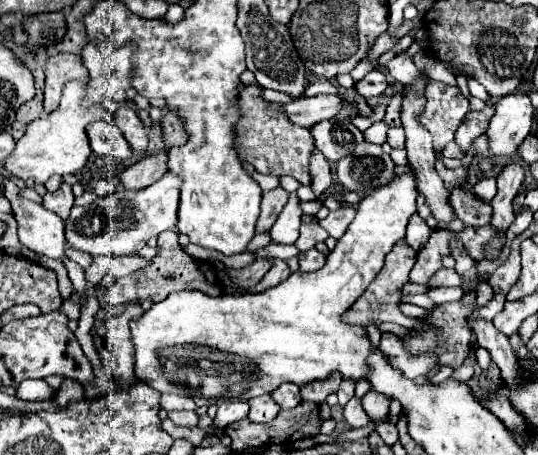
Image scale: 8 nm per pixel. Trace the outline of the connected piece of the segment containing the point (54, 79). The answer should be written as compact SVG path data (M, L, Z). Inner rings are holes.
M54 53L48 57L44 67L46 71L46 91L44 91L44 111L52 113L58 103L62 89L68 81L88 81L88 71L82 65L82 59L70 53Z

